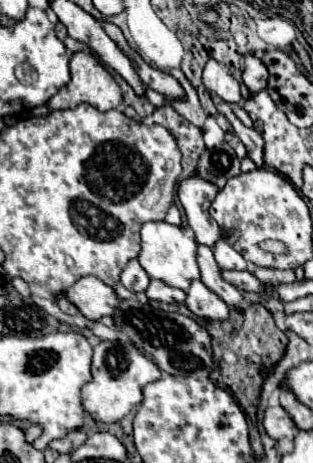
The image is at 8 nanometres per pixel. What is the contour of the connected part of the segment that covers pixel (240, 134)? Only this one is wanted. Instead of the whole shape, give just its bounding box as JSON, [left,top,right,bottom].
[215,100,263,168]

